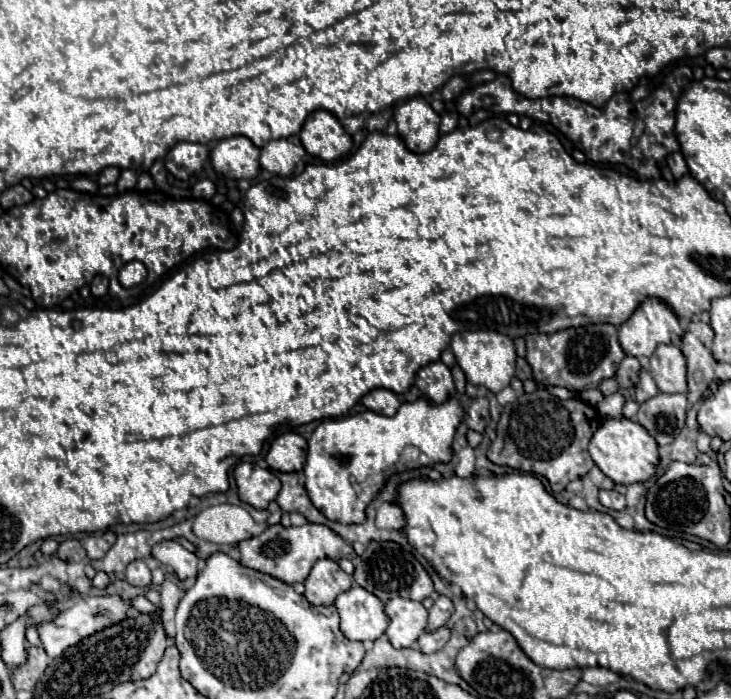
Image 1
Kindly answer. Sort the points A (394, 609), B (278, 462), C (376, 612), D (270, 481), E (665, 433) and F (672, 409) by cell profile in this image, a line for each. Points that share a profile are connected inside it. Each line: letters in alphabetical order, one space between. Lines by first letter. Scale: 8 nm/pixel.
A
B
C
D
E F

